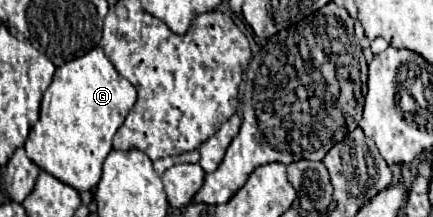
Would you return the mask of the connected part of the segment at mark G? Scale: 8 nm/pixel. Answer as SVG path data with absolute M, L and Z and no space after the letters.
M96 46L94 50L86 52L84 56L74 58L74 60L62 64L60 68L56 68L54 80L52 80L52 84L48 86L48 90L44 92L44 98L42 98L40 120L28 134L28 140L26 140L26 146L24 146L26 154L30 156L30 160L36 166L46 170L54 178L62 180L64 184L76 188L78 192L92 190L102 176L104 158L112 150L112 136L122 126L126 114L132 110L134 104L136 104L134 84L130 84L126 78L122 78L118 74L118 70L114 68L114 64L104 54L104 50Z

